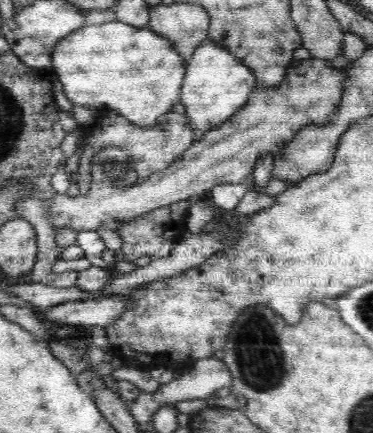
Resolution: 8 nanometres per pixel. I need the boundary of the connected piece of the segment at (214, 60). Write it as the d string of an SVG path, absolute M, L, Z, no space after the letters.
M204 41L186 62L184 80L180 90L180 100L186 108L185 118L193 130L201 134L218 128L232 114L239 112L248 100L252 88L258 86L252 71L236 58L228 49L212 41Z

